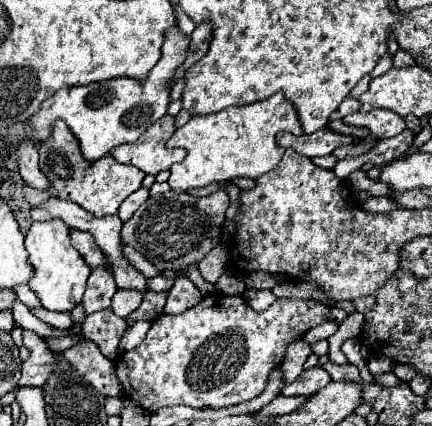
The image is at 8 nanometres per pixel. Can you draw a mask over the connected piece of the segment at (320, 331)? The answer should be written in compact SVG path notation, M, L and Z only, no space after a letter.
M323 321L323 323L319 323L317 327L309 330L304 335L303 339L311 345L311 343L315 343L315 341L329 339L337 329L339 329L339 325L337 325L337 323L333 323L333 321Z

